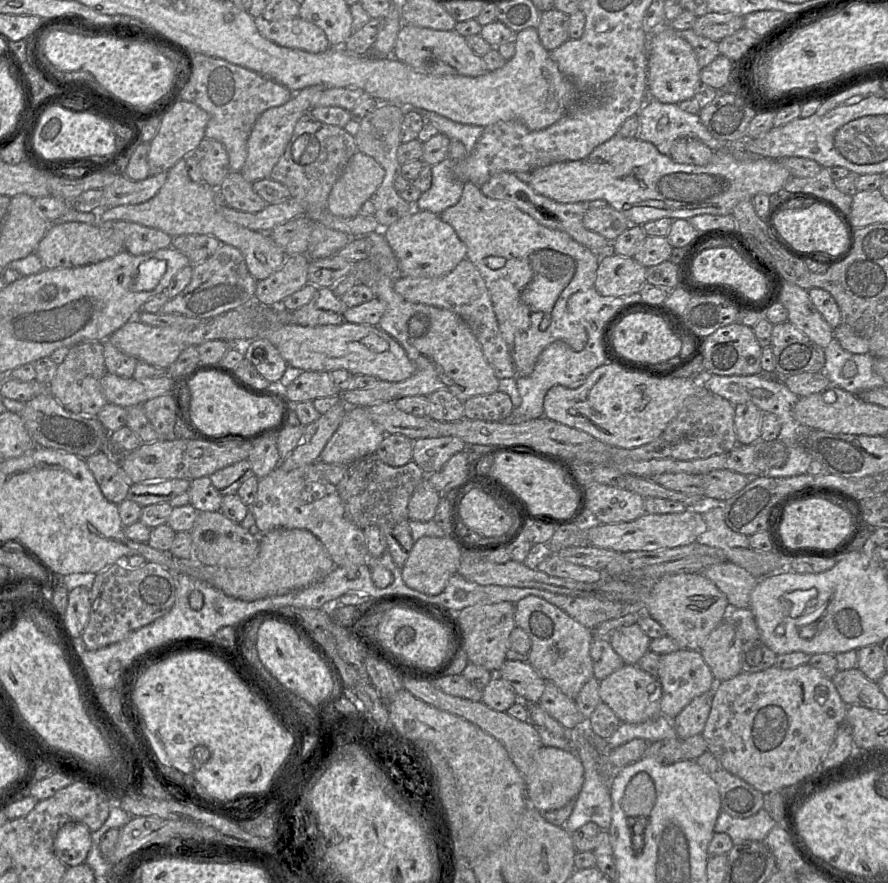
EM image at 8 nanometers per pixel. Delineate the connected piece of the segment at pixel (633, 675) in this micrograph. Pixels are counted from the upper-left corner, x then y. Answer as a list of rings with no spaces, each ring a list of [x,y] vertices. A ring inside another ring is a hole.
[[[624,664],[621,668],[599,681],[599,696],[619,718],[621,723],[638,724],[660,714],[662,688],[659,680],[638,665]]]

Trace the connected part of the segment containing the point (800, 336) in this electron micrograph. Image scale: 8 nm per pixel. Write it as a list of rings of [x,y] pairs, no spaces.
[[[786,321],[772,327],[770,347],[774,355],[774,377],[784,379],[804,372],[819,372],[825,364],[824,348]]]

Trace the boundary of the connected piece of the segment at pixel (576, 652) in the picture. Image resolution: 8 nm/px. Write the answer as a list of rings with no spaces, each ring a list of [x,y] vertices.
[[[533,595],[526,596],[515,603],[514,620],[516,626],[522,628],[530,636],[532,642],[527,655],[527,662],[542,678],[555,684],[563,694],[575,701],[583,685],[594,677],[593,662],[590,655],[591,644],[594,640],[593,631],[583,626],[557,606]]]

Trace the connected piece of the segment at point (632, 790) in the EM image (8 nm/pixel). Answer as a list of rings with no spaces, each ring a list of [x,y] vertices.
[[[637,773],[625,789],[622,809],[628,819],[642,819],[650,815],[656,802],[656,789],[651,777]]]

